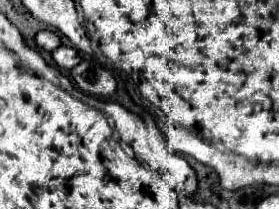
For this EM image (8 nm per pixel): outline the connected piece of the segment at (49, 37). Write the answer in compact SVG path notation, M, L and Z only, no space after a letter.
M40 30L40 32L36 34L36 44L38 44L40 48L44 48L44 50L52 52L52 50L56 50L62 42L60 42L60 36L58 36L56 32L50 32L50 30Z

